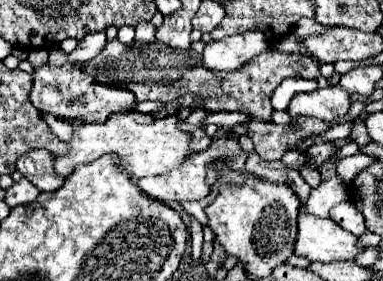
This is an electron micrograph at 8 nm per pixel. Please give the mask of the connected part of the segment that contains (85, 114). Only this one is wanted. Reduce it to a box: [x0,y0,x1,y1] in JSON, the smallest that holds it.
[29,63,137,123]

